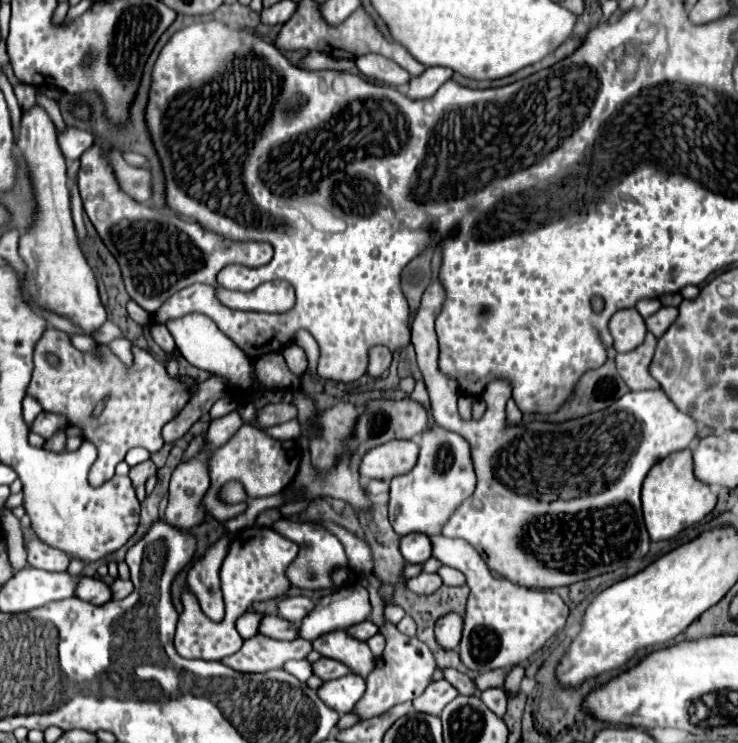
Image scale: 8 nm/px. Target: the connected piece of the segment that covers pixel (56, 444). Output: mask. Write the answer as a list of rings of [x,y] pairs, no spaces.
[[[61,431],[52,436],[52,439],[48,439],[48,441],[44,443],[44,447],[46,447],[46,449],[52,449],[52,451],[64,451],[64,449],[66,449],[65,432]]]

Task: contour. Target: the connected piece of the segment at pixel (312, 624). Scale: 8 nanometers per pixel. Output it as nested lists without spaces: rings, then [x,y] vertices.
[[[346,585],[338,591],[322,597],[316,607],[302,619],[298,637],[314,641],[322,633],[334,629],[348,629],[360,621],[366,621],[372,607],[368,591],[362,585]]]

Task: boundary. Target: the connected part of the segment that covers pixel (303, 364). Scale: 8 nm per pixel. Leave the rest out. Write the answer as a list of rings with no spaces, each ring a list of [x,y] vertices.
[[[288,343],[288,349],[282,349],[282,355],[294,375],[302,375],[306,371],[306,367],[308,367],[306,355],[296,343]]]

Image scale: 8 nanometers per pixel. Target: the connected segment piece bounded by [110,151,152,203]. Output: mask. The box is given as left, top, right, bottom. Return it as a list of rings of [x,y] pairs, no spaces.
[[[118,151],[110,153],[112,165],[116,171],[116,177],[120,177],[120,185],[126,193],[132,195],[132,199],[146,203],[152,199],[152,173],[146,167],[132,167],[128,165]]]

